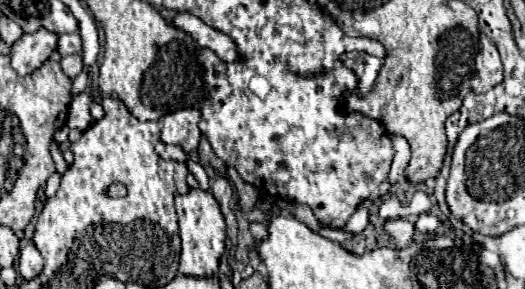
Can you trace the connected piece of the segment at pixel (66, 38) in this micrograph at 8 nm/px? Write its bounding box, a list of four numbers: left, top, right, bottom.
[58,33,82,57]

